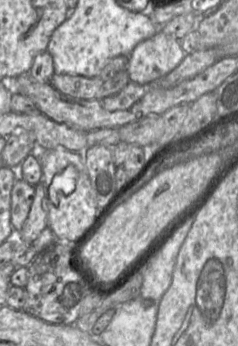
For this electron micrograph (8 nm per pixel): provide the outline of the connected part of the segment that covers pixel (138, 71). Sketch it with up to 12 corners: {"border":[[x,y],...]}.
{"border":[[160,28],[128,56],[132,82],[146,84],[176,68],[186,53]]}

